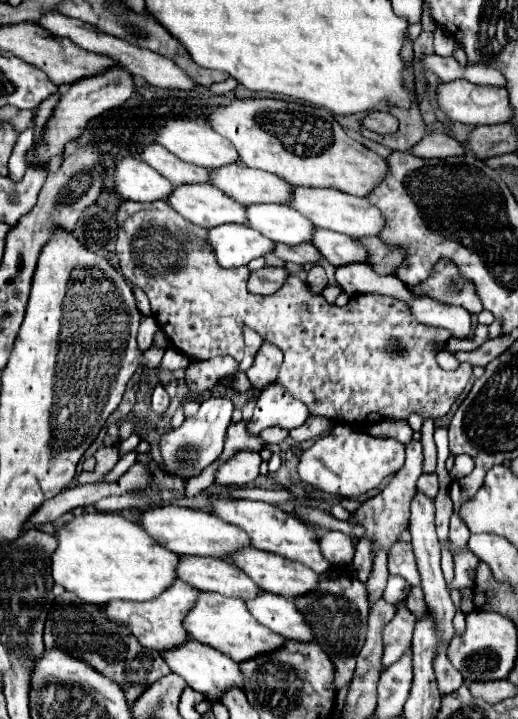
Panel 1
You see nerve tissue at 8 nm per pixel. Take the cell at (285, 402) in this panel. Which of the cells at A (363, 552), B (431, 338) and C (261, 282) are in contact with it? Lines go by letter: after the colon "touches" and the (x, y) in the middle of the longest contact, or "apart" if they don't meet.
A: apart
B: touches (293, 396)
C: apart

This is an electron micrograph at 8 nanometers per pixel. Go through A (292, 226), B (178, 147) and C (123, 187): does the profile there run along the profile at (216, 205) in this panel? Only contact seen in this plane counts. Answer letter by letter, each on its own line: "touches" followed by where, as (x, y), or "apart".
A: touches (246, 216)
B: apart
C: touches (171, 193)

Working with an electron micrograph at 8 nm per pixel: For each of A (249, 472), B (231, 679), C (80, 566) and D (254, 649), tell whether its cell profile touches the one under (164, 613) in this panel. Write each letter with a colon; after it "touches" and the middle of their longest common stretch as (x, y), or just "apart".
A: apart
B: touches (175, 647)
C: touches (142, 601)
D: touches (187, 614)

